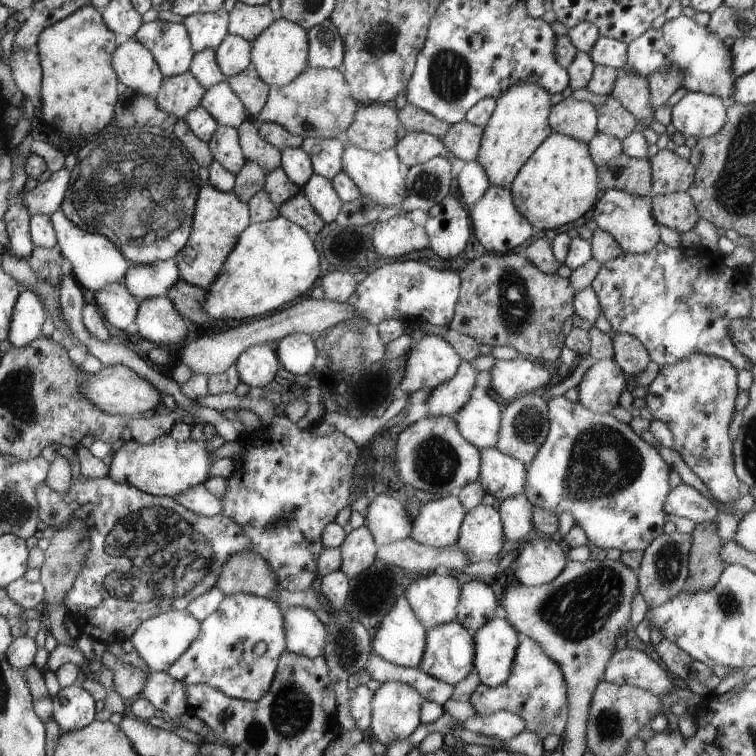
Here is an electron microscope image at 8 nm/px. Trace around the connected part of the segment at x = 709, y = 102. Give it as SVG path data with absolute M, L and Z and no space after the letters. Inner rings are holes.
M688 91L672 107L671 123L685 138L715 135L727 122L728 103L700 91Z

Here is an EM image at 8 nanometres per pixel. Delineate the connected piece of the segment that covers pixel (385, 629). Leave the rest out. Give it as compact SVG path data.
M400 596L396 604L392 605L389 613L382 618L380 626L373 638L373 651L392 664L403 667L417 668L422 664L426 654L427 628L420 622L420 618L412 610L405 596Z

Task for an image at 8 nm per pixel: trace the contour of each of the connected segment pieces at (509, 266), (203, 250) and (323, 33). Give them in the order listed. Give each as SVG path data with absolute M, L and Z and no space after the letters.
M488 253L473 260L460 272L462 276L462 292L459 294L455 316L449 328L460 334L474 338L479 344L488 344L490 348L512 347L520 353L520 358L528 358L544 365L551 365L560 358L565 348L562 336L562 322L574 315L574 288L568 277L549 275L540 272L536 266L518 254Z
M205 183L199 190L187 246L173 258L179 266L182 280L203 289L210 287L212 282L217 281L228 256L238 244L240 234L251 223L248 203L240 200L233 192L225 193Z
M328 20L311 29L306 29L310 50L308 64L311 67L339 69L344 58L344 43L339 29Z

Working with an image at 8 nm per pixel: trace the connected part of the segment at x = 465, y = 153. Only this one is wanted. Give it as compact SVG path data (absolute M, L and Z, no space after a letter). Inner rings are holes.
M464 119L453 124L442 140L444 146L447 146L455 157L474 161L479 156L483 132L483 127L473 125Z

